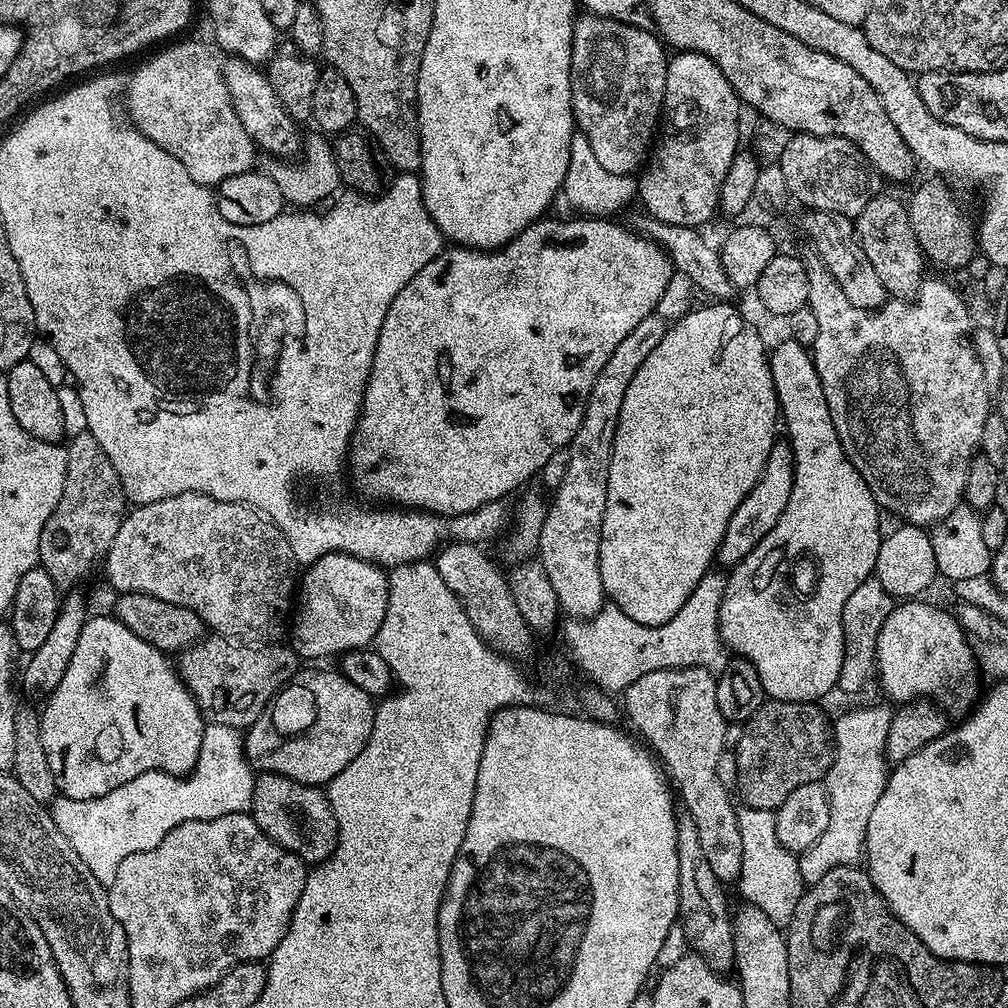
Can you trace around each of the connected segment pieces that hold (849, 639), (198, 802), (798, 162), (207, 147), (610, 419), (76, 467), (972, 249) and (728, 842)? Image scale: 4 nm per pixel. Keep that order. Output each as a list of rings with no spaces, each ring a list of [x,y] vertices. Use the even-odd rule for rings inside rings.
[[[875,578],[862,581],[858,590],[846,598],[846,606],[842,610],[842,630],[844,631],[844,657],[842,658],[842,670],[840,671],[839,691],[860,692],[868,684],[868,679],[876,676],[876,647],[878,646],[878,634],[882,634],[882,622],[892,613],[894,597],[882,586],[882,582]]]
[[[208,724],[195,766],[187,775],[172,776],[169,772],[138,774],[130,782],[110,790],[102,798],[82,800],[82,844],[88,852],[90,834],[90,874],[102,885],[114,882],[122,858],[146,850],[154,850],[174,826],[191,820],[222,818],[222,814],[248,812],[256,776],[244,754],[241,729]]]
[[[809,132],[789,135],[779,161],[786,177],[789,197],[808,210],[833,212],[855,218],[866,210],[866,202],[877,195],[877,173],[854,142],[841,136],[812,136]]]
[[[184,40],[181,44],[169,43],[169,48],[161,47],[157,56],[152,56],[128,80],[128,89],[124,92],[124,108],[128,111],[131,127],[141,132],[150,142],[162,146],[166,154],[178,158],[186,166],[186,174],[194,182],[215,186],[234,174],[253,171],[252,164],[258,157],[258,149],[253,144],[242,118],[232,105],[230,94],[226,90],[221,57],[216,57],[204,44],[196,40]]]
[[[653,314],[642,318],[642,322],[638,322],[638,326],[634,326],[634,330],[630,330],[630,334],[626,334],[626,338],[622,338],[622,342],[618,342],[618,347],[614,350],[614,354],[610,354],[610,358],[606,358],[606,366],[602,366],[602,370],[598,374],[598,378],[594,378],[594,386],[590,390],[588,395],[588,401],[584,407],[584,417],[582,422],[578,426],[578,430],[574,434],[571,444],[568,445],[566,452],[567,455],[572,455],[568,460],[568,465],[564,468],[564,477],[560,480],[560,485],[556,488],[556,497],[550,500],[547,505],[547,512],[545,514],[544,525],[541,528],[540,540],[538,543],[538,559],[540,564],[546,570],[546,578],[550,578],[550,586],[554,586],[554,594],[558,598],[563,615],[565,617],[572,617],[572,608],[578,606],[578,610],[582,608],[582,604],[590,602],[590,610],[592,606],[597,608],[598,611],[604,609],[606,603],[606,597],[604,595],[604,587],[602,586],[602,574],[600,573],[600,531],[602,530],[602,518],[604,517],[604,511],[606,510],[606,490],[608,489],[608,475],[610,474],[610,458],[612,457],[612,447],[614,446],[614,434],[618,430],[618,414],[622,414],[622,398],[626,398],[626,386],[630,386],[630,381],[633,380],[634,374],[638,374],[638,366],[642,366],[642,362],[646,362],[647,356],[653,352],[654,346],[658,346],[658,342],[662,342],[662,338],[668,332],[669,325],[666,321]]]
[[[88,431],[71,437],[67,441],[68,457],[66,458],[66,486],[62,486],[62,498],[58,498],[58,506],[54,506],[46,526],[42,526],[40,539],[39,567],[54,578],[57,588],[67,590],[72,588],[88,570],[104,557],[107,557],[110,546],[114,542],[114,534],[118,534],[118,526],[122,526],[126,515],[126,501],[122,482],[118,478],[118,470],[110,466],[110,458],[98,446],[98,438],[94,438]]]
[[[937,176],[919,184],[907,203],[908,217],[925,257],[942,268],[965,269],[978,248],[975,223],[965,218],[950,198],[949,183]],[[948,185],[948,186],[947,186]]]
[[[701,668],[658,670],[638,678],[638,682],[628,687],[626,716],[636,723],[651,751],[662,761],[678,796],[680,791],[689,808],[685,808],[686,814],[698,826],[706,862],[714,866],[736,866],[742,858],[742,834],[738,831],[737,805],[732,805],[733,793],[718,778],[718,758],[726,751],[726,744],[721,721],[714,718],[714,700],[710,694],[715,691],[713,673]]]

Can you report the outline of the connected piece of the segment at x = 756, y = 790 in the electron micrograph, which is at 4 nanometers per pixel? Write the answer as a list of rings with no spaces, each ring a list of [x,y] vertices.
[[[771,698],[765,699],[764,705],[758,709],[757,712],[752,715],[752,717],[746,722],[746,727],[743,729],[745,730],[744,733],[740,736],[740,741],[737,742],[736,745],[734,745],[734,751],[736,753],[736,783],[734,785],[735,791],[738,793],[740,791],[740,796],[742,799],[744,799],[743,803],[747,805],[747,807],[750,808],[771,808],[773,810],[780,808],[782,806],[782,802],[786,802],[786,798],[794,792],[794,790],[798,790],[798,786],[806,786],[807,784],[818,784],[821,783],[824,779],[824,775],[830,770],[830,766],[832,765],[832,750],[834,747],[834,741],[832,738],[832,724],[830,723],[830,716],[828,720],[828,716],[826,713],[823,712],[822,709],[820,709],[821,705],[819,703],[813,702],[811,704],[799,704],[798,702],[786,702],[785,700],[774,700]]]

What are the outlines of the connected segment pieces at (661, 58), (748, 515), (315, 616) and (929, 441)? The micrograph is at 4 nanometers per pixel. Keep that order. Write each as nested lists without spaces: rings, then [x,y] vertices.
[[[595,14],[581,15],[574,26],[570,70],[572,119],[579,135],[590,142],[594,158],[598,158],[598,163],[614,174],[632,176],[639,173],[638,163],[644,153],[645,144],[651,136],[657,135],[664,111],[664,91],[670,59],[669,53],[664,53],[663,47],[665,45],[651,31]]]
[[[777,442],[770,450],[770,458],[766,458],[766,466],[758,482],[754,482],[754,490],[750,490],[750,494],[742,498],[738,510],[734,510],[734,518],[730,518],[730,526],[726,526],[726,534],[722,538],[719,550],[716,551],[715,558],[715,563],[721,569],[731,570],[737,564],[741,564],[746,554],[750,554],[750,550],[754,550],[754,546],[758,546],[758,542],[762,542],[762,538],[766,538],[766,534],[770,534],[770,530],[778,526],[778,518],[782,518],[782,510],[786,510],[786,502],[790,502],[790,490],[793,486],[792,448],[787,442]]]
[[[331,552],[307,567],[298,590],[298,609],[292,618],[290,647],[299,659],[337,657],[371,645],[389,605],[387,573],[369,560]]]
[[[812,254],[806,260],[806,282],[810,282],[810,294],[806,307],[814,310],[818,321],[818,338],[810,345],[812,361],[818,370],[818,378],[822,382],[822,394],[826,394],[826,406],[830,410],[830,418],[834,422],[834,430],[838,430],[838,438],[842,442],[842,450],[848,455],[848,461],[862,474],[866,486],[870,486],[872,496],[885,513],[893,512],[906,524],[927,529],[938,523],[950,510],[961,507],[964,500],[964,487],[972,459],[981,451],[980,439],[984,436],[984,423],[990,416],[990,386],[982,374],[982,362],[978,362],[978,354],[974,343],[974,327],[972,316],[964,305],[964,300],[944,280],[925,279],[915,299],[889,299],[886,310],[872,311],[859,308],[846,298],[834,274],[820,261],[819,256]]]

